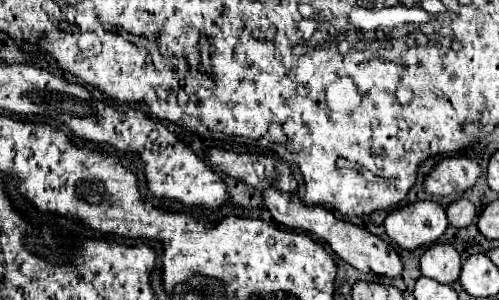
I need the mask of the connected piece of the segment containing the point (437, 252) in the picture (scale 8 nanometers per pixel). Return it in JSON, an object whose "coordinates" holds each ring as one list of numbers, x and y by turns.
{"coordinates":[[434,244,420,256,420,272,440,284,454,284,462,268,462,258,450,244]]}

